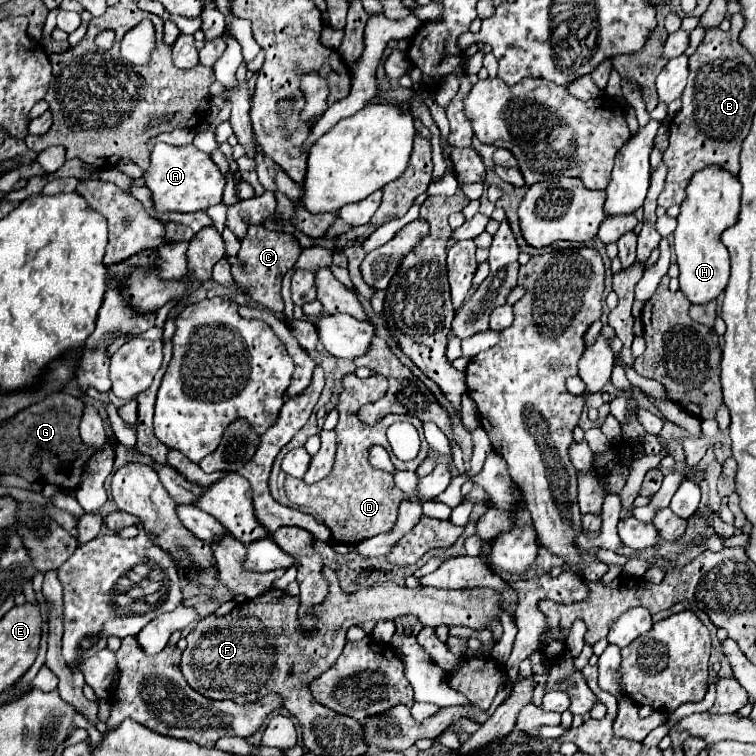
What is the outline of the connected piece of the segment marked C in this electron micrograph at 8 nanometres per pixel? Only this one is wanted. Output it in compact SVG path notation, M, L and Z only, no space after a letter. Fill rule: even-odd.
M255 224L255 226L249 226L247 238L241 242L241 250L237 254L237 258L243 262L243 266L239 268L233 264L231 276L233 276L235 284L241 286L241 290L245 290L253 302L273 310L275 314L281 314L283 298L279 298L279 282L285 276L285 272L295 266L299 254L301 254L301 248L299 248L297 240L293 238L293 234L269 232L261 224Z

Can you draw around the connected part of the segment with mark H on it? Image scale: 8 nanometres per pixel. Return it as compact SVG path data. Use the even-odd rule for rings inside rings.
M715 166L693 176L687 186L687 198L681 202L681 214L675 230L675 256L679 264L679 290L691 304L709 304L725 290L729 280L729 252L721 242L721 234L737 224L741 200L741 184L735 176Z

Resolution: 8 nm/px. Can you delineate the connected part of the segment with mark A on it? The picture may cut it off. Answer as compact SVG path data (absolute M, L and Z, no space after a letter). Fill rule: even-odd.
M157 142L151 148L151 166L143 172L145 186L151 190L155 210L165 212L199 212L207 210L221 202L225 178L219 168L213 164L209 154L201 152L193 144L189 146L171 146Z

